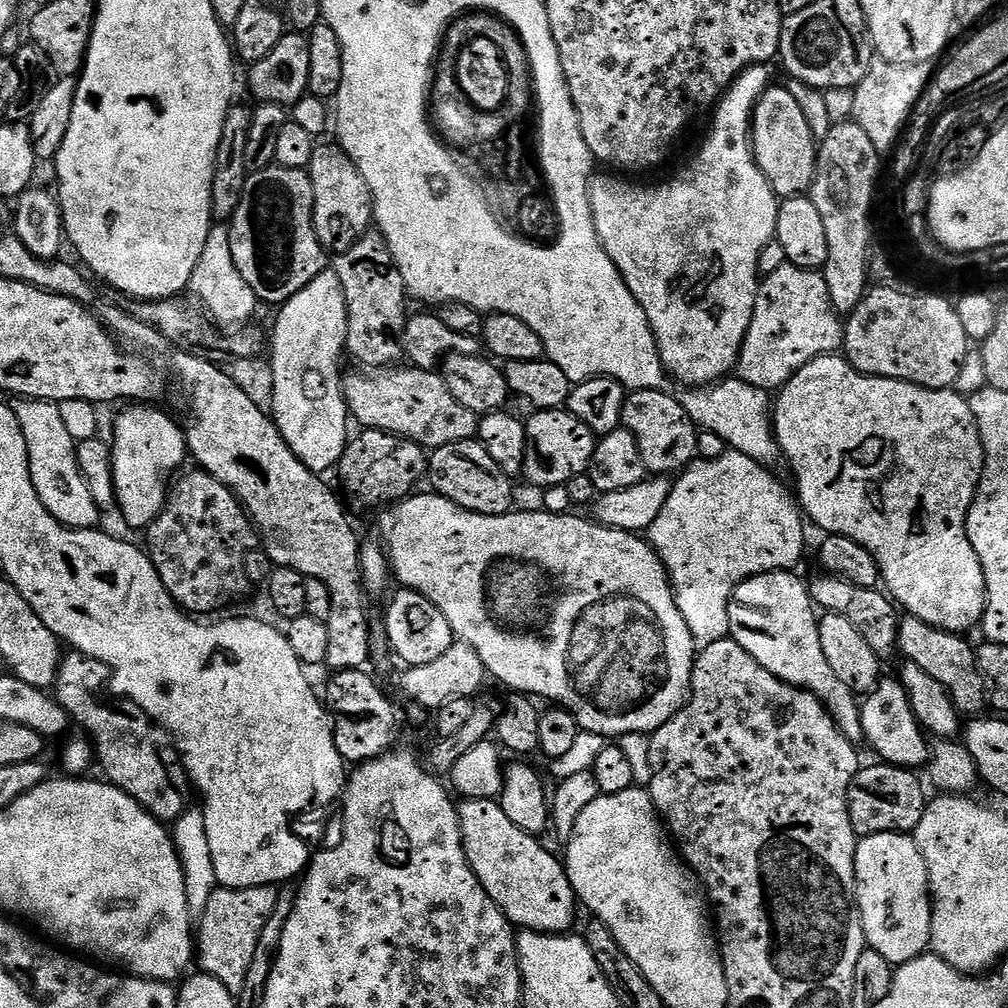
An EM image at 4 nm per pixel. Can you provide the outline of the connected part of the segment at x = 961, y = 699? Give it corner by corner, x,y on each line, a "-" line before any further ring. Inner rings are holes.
905,615
900,621
898,648
907,663
918,666
930,678
942,682
950,694
957,712
961,714
980,714
986,708
986,685
976,669
976,653
973,645
968,645
963,635
947,632
941,628
922,622
922,618

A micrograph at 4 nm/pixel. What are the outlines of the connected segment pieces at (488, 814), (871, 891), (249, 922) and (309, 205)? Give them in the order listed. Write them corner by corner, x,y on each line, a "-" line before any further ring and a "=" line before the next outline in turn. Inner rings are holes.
464,800
458,808
466,858
486,894
520,930
564,934
576,920
578,901
568,873
529,832
518,830
496,800
=
891,832
890,834
874,834
865,836
856,845
856,904
860,907
860,921
864,927
864,938
867,947
878,950
882,958
889,960
893,966
899,966
910,962
914,958
925,955
929,951
932,942
932,897
928,887
928,867
924,861
924,855
918,850
915,839
911,835
=
267,884
266,886
262,886
261,888
221,888
217,887
216,893
212,895
210,900
205,904
204,913
198,918
198,927
195,929
194,932
194,952
195,955
198,957
198,964
200,960
200,968
199,971
203,973
205,976
213,976
214,978
218,978
218,982
222,982
222,986
226,986
226,990
230,990
230,994
234,997
239,997
240,991
242,990
242,982
246,982
246,970
250,966
250,961
254,958
254,950
258,950
258,938
262,938
262,926
266,926
266,922
270,918
270,914
274,914
274,910
276,909
276,903
278,902
278,891
273,885
=
273,166
253,171
249,175
242,202
238,202
238,210
232,215
227,230
230,234
230,250
234,254
234,266
238,266
242,278
246,278
250,290
254,290
257,301
264,303
265,300
268,304
281,306
329,267
329,253
315,233
315,222
312,220
314,206
314,188
309,173
303,168

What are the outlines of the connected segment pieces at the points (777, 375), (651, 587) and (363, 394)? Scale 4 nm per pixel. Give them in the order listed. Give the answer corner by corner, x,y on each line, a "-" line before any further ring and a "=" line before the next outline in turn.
783,264
759,281
750,330
740,347
734,376
772,394
790,382
802,366
819,356
839,353
843,346
842,316
830,302
823,271
=
413,494
389,507
388,512
380,520
380,532
386,545
388,562
391,571
401,581
403,587
412,588
418,594
430,598
442,614
446,614
446,622
450,622
453,637
457,641
474,646
478,650
478,658
482,658
487,675
492,676
500,684
512,688
513,693
523,694
529,698
541,696
544,700
552,700
559,707
572,713
585,732
593,732
605,738
619,738
630,734
651,734
658,731
670,718
679,714
684,707
692,686
692,671
696,665
698,645
690,634
690,626
686,626
686,618
676,605
676,595
672,593
672,581
664,569
664,563
647,539
631,532
623,532
617,528
605,528
595,519
583,520
577,514
559,516
543,510
537,512
519,512
513,510
505,516
483,516
468,512
458,507
445,496
=
393,366
379,370
350,371
343,377
345,401
353,421
360,423
361,429
373,428
379,432
389,432
395,436
402,436
406,440
412,440
425,450
441,448
450,442
462,442
463,440
477,439
480,431
480,417
474,410
466,410
454,394
446,386
443,375
439,371
427,372
421,368
411,366

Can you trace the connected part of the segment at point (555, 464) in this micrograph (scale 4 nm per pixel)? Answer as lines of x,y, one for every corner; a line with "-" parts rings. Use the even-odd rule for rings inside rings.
542,408
531,413
532,417
527,417
524,429
526,430
526,458
524,459
523,479
528,479
530,483
537,484
540,490
559,484
569,484
572,479
585,475
594,458
597,436
574,415
573,412
564,408

